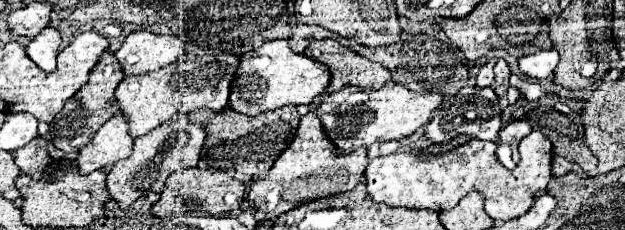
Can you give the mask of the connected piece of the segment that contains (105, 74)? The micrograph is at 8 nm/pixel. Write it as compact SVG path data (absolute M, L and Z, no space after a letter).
M105 51L97 65L93 67L93 73L89 75L89 81L81 87L81 91L77 91L61 109L61 113L57 113L57 117L53 119L53 123L49 123L49 137L55 143L57 149L63 149L65 153L71 151L79 151L81 147L85 147L93 135L97 133L97 129L109 121L113 115L119 113L119 105L115 99L115 89L117 85L125 79L125 73L121 69L121 65L115 59L113 51Z

